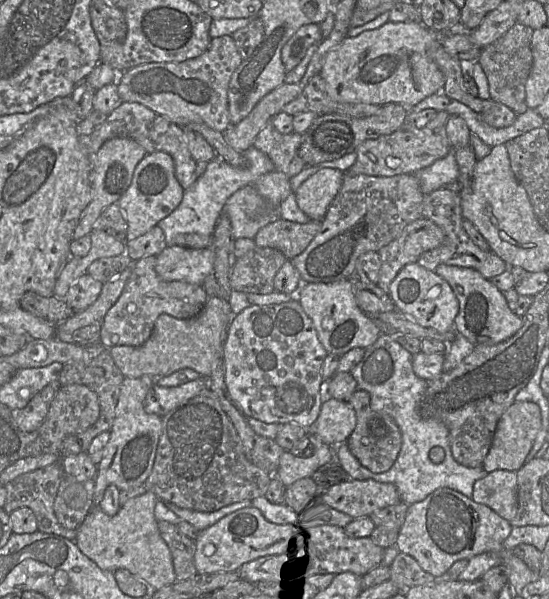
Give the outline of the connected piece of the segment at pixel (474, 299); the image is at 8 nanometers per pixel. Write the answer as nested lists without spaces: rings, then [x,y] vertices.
[[[440,264],[434,272],[450,284],[458,299],[459,312],[454,321],[455,332],[462,334],[474,346],[498,344],[512,337],[522,327],[522,317],[509,309],[503,292],[478,271]]]

